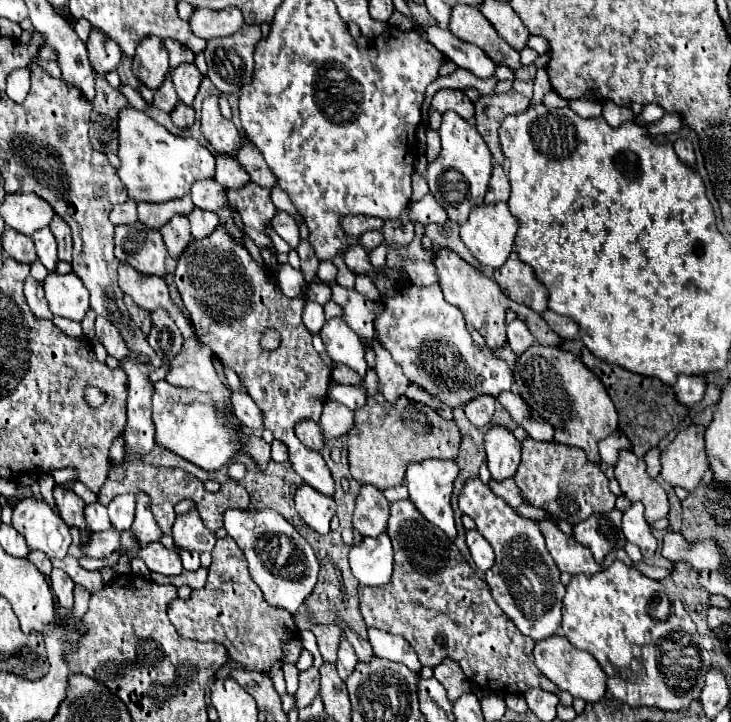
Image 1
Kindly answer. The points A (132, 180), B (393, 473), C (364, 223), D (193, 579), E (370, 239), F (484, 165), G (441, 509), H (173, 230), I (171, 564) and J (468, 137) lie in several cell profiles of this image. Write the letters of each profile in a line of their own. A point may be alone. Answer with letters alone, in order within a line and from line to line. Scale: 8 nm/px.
A
B
C
D
E
F J
G
H
I

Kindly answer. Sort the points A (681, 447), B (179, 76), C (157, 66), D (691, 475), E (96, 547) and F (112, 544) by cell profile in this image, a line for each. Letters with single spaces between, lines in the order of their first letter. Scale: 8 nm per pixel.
A D
B
C
E F

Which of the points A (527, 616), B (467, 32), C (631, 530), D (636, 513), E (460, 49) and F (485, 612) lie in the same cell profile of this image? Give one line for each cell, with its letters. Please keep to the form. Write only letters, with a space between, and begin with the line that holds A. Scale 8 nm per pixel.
A
B
C D
E
F

